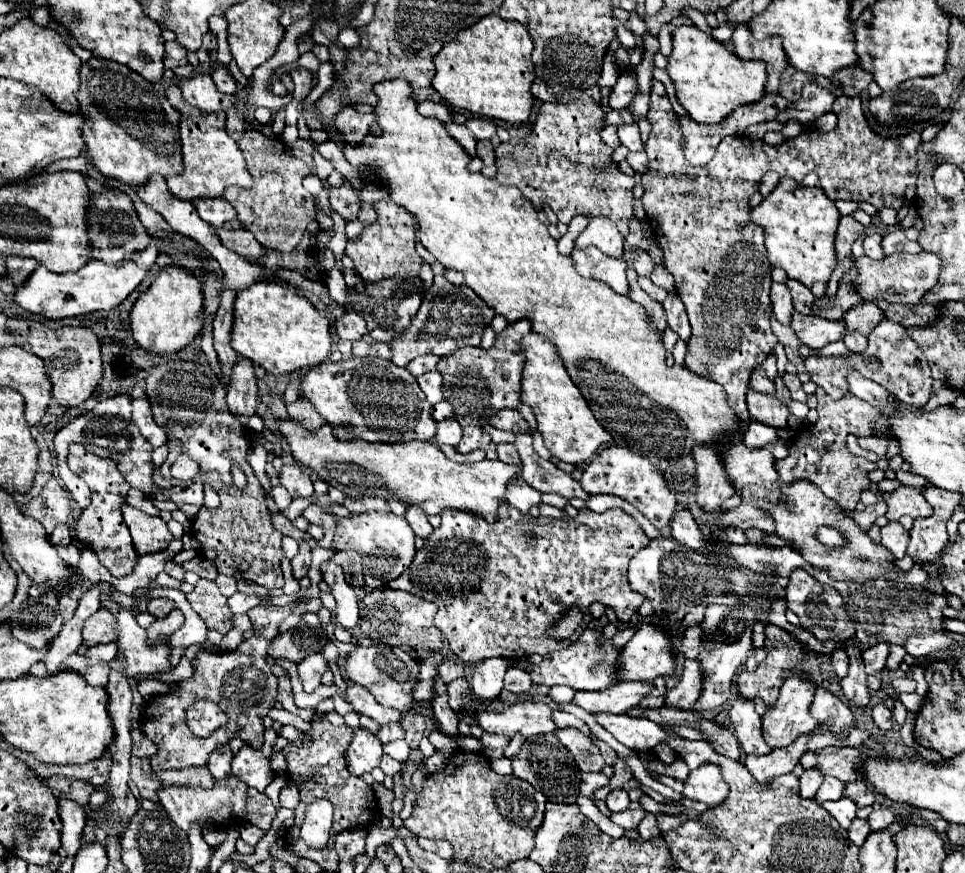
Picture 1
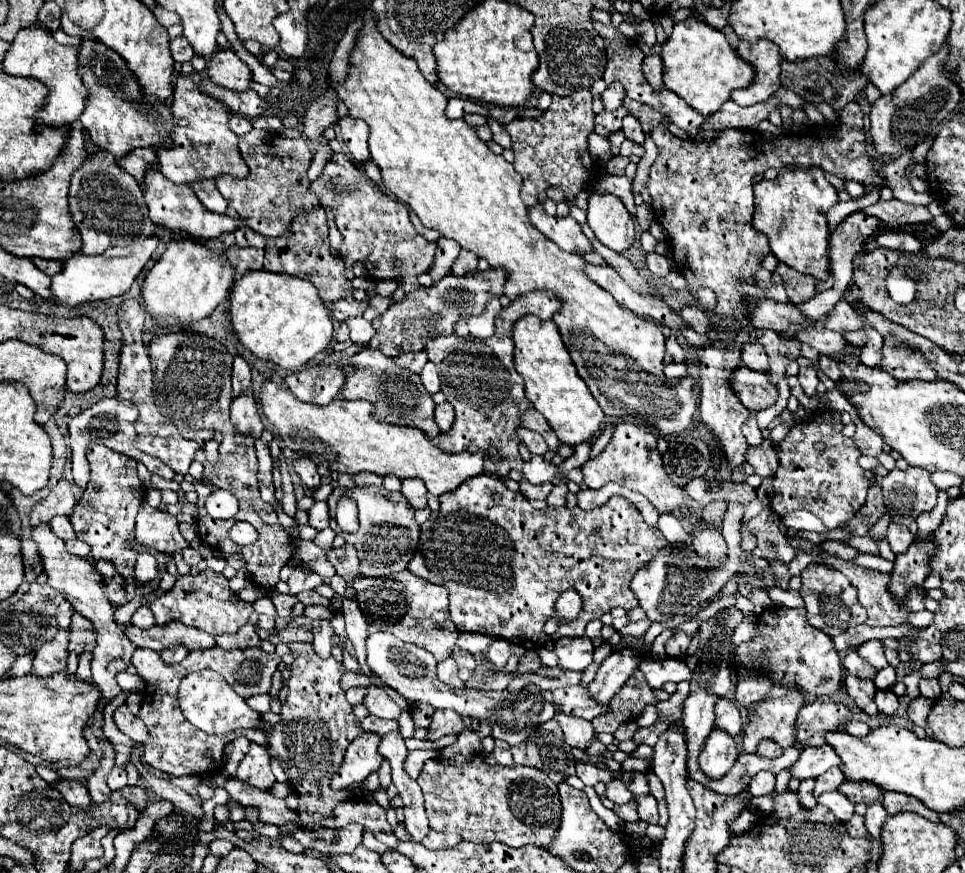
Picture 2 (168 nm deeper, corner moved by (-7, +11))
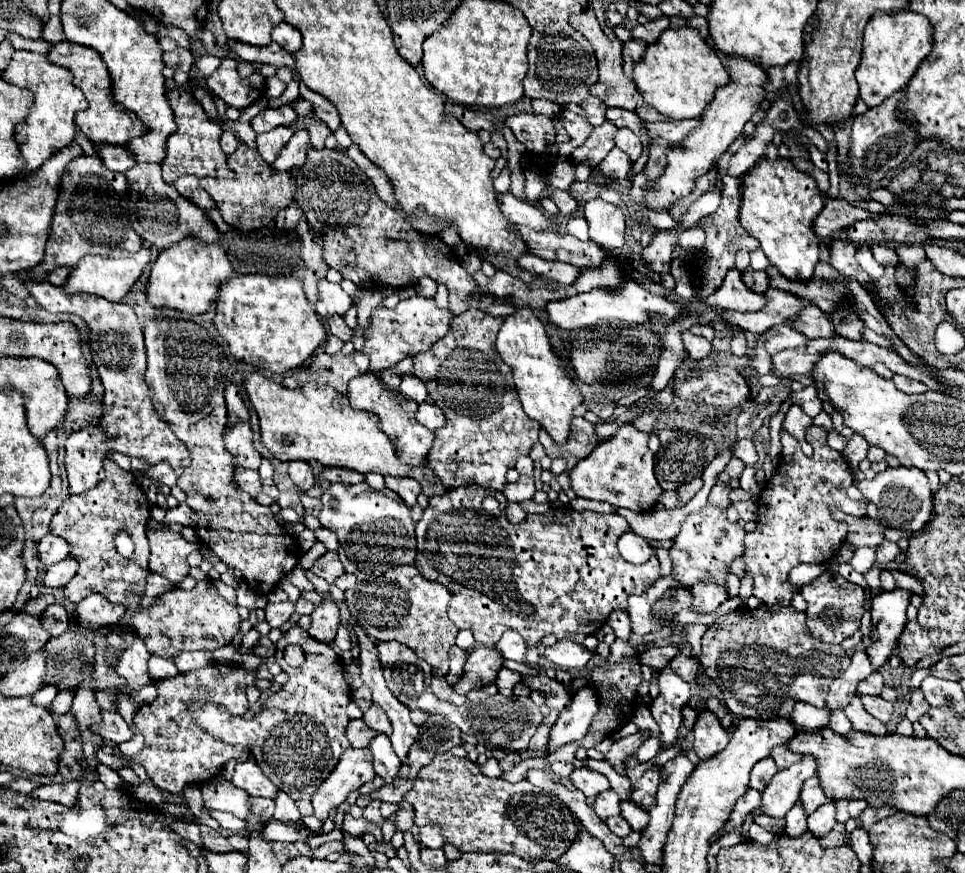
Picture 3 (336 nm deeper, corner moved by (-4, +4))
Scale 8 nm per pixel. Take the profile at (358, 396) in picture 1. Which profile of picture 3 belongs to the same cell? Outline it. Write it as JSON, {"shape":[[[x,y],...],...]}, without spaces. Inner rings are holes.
{"shape":[[[365,373],[365,375],[355,377],[349,383],[347,397],[349,397],[353,409],[369,411],[375,417],[379,417],[383,433],[387,433],[387,437],[391,437],[391,441],[395,441],[395,449],[399,449],[399,457],[405,463],[409,463],[409,465],[423,465],[427,461],[427,453],[429,453],[431,443],[433,443],[433,431],[429,431],[427,427],[423,427],[421,423],[417,423],[417,419],[415,419],[417,403],[415,401],[405,399],[405,397],[397,395],[395,391],[389,391],[379,381],[379,377],[373,375],[373,373]]]}

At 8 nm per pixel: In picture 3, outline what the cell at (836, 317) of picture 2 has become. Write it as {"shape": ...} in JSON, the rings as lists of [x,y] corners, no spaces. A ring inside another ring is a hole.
{"shape":[[[807,305],[799,311],[797,317],[789,321],[793,329],[803,333],[807,339],[819,339],[819,337],[833,337],[833,327],[829,317],[817,307],[817,305]]]}

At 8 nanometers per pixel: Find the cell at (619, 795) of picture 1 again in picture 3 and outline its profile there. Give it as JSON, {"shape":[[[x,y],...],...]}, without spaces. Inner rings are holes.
{"shape":[[[609,789],[609,791],[603,791],[595,797],[593,809],[595,809],[597,817],[605,821],[611,815],[619,815],[619,801],[621,801],[619,795],[613,789]]]}

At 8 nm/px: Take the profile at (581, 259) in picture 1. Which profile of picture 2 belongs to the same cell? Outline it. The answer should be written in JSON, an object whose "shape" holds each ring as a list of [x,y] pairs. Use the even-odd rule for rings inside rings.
{"shape":[[[534,206],[534,208],[530,208],[530,220],[558,248],[562,248],[566,252],[580,252],[580,254],[594,252],[592,242],[584,236],[580,224],[574,222],[572,216],[566,216],[566,218],[548,216],[540,206]]]}

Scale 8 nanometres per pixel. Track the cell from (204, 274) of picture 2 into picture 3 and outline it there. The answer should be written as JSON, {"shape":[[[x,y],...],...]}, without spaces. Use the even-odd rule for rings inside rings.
{"shape":[[[183,239],[161,251],[153,263],[147,283],[147,299],[159,311],[173,309],[187,315],[201,315],[215,303],[219,295],[219,283],[233,275],[235,271],[227,261],[225,249],[219,243],[205,245],[205,241]]]}

